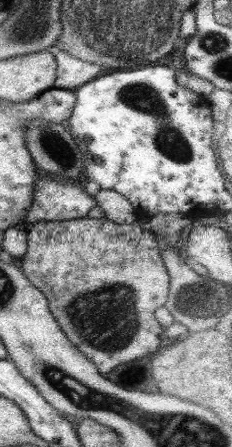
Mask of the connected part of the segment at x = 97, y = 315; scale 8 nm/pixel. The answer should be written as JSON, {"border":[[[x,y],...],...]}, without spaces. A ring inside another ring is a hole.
{"border":[[[85,216],[59,222],[40,220],[32,223],[28,231],[27,250],[17,267],[45,296],[49,312],[67,340],[95,365],[102,377],[130,389],[127,374],[132,374],[132,360],[153,354],[164,340],[179,344],[187,338],[184,325],[173,320],[163,329],[153,317],[155,309],[167,300],[169,274],[161,260],[160,243],[145,225],[115,224],[103,216],[97,219]]]}

